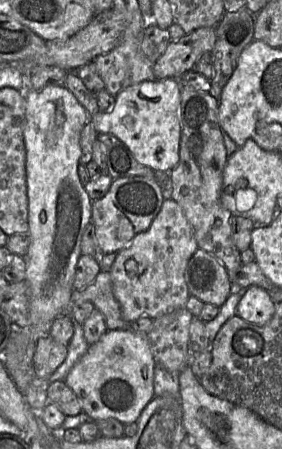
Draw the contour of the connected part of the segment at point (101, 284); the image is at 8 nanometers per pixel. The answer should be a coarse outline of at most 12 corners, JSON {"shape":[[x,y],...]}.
{"shape":[[100,271],[85,289],[73,289],[71,306],[90,301],[104,316],[107,330],[124,329],[111,274]]}

